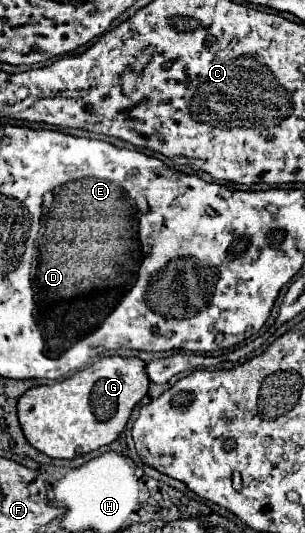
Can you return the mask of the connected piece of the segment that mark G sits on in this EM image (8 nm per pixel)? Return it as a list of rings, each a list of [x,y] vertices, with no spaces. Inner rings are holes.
[[[106,356],[92,366],[76,372],[74,376],[54,382],[48,386],[34,386],[26,390],[18,400],[18,420],[26,440],[50,458],[76,458],[80,454],[98,450],[100,446],[112,444],[124,430],[132,408],[146,396],[150,380],[144,372],[144,362],[140,358],[120,358]]]

